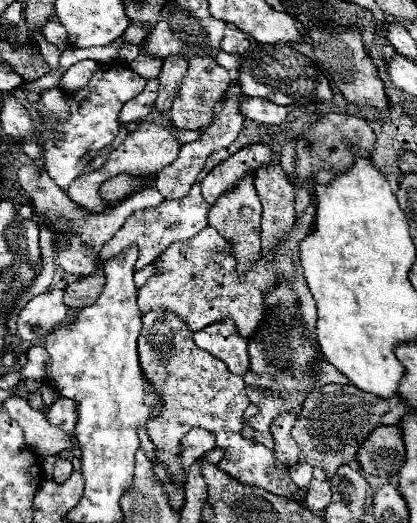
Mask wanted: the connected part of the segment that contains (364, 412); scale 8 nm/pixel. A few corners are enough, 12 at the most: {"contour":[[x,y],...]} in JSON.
{"contour":[[355,385],[309,391],[291,431],[299,463],[355,461],[389,399]]}

